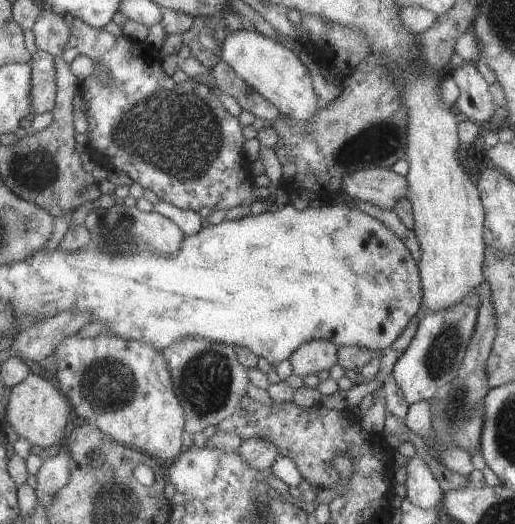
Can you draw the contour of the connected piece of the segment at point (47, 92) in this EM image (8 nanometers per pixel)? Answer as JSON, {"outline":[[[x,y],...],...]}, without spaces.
{"outline":[[[41,49],[32,55],[32,101],[35,106],[32,116],[38,117],[57,108],[57,58]]]}

